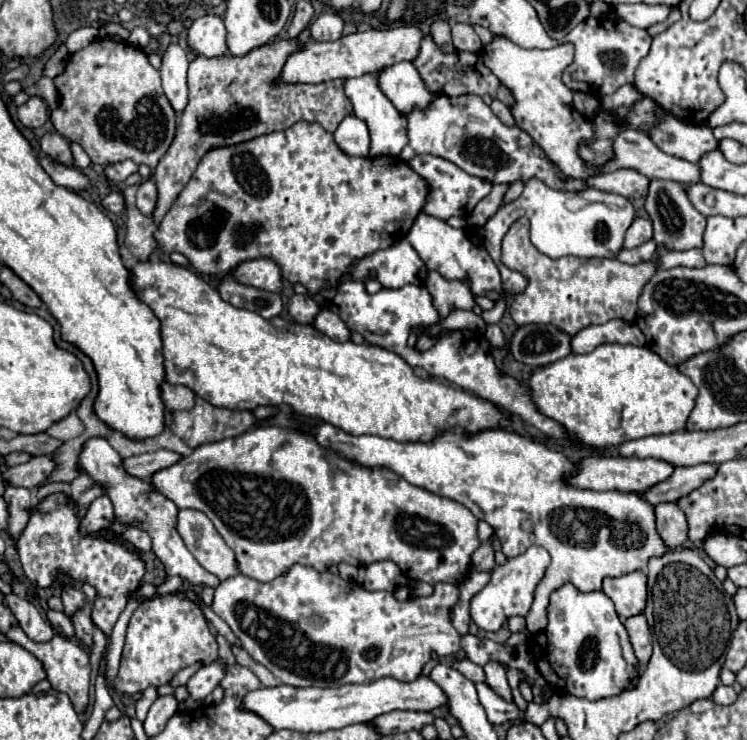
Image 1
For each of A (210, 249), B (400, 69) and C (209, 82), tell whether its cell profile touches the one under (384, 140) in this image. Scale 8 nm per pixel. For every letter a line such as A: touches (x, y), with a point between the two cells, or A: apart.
A: touches (384, 155)
B: touches (387, 96)
C: touches (347, 96)

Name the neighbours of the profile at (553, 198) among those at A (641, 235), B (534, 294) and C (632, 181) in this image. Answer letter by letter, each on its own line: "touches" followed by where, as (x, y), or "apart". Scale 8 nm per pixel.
A: touches (627, 230)
B: touches (539, 251)
C: touches (611, 192)

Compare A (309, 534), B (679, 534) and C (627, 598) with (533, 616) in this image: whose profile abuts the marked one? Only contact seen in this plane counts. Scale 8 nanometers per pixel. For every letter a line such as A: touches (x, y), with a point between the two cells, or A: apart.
A: touches (397, 475)
B: touches (658, 531)
C: touches (619, 576)

